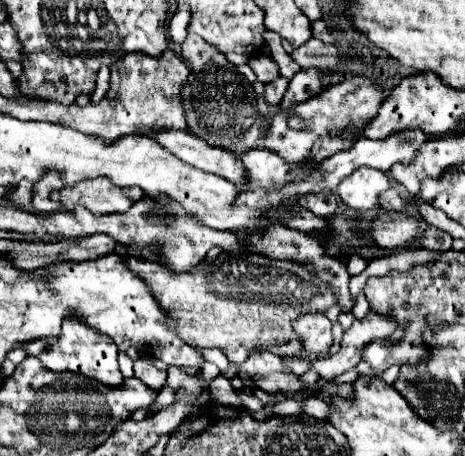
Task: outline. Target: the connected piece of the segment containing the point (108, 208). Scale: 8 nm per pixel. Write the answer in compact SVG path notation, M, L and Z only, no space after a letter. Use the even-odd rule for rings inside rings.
M103 178L65 185L51 193L51 199L60 202L66 210L73 211L76 206L85 206L94 216L123 213L141 198L143 190L138 186L119 187Z

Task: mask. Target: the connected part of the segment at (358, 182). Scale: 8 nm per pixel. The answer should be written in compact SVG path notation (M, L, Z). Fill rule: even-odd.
M361 166L341 180L337 192L349 208L373 210L377 208L379 194L385 192L389 186L389 178L383 170Z

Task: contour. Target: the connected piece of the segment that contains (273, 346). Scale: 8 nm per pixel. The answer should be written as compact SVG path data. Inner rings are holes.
M229 254L215 262L201 262L189 272L173 272L161 262L139 258L127 258L127 266L149 284L161 308L171 316L171 328L185 342L197 348L219 348L229 362L237 364L257 350L299 356L303 344L291 326L293 320L311 312L327 312L335 304L327 282L305 270L305 264L289 260Z

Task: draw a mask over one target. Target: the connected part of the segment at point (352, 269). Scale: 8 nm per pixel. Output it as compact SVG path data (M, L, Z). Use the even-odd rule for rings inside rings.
M352 254L346 264L347 270L351 276L359 275L365 268L369 260L360 257L356 254Z

